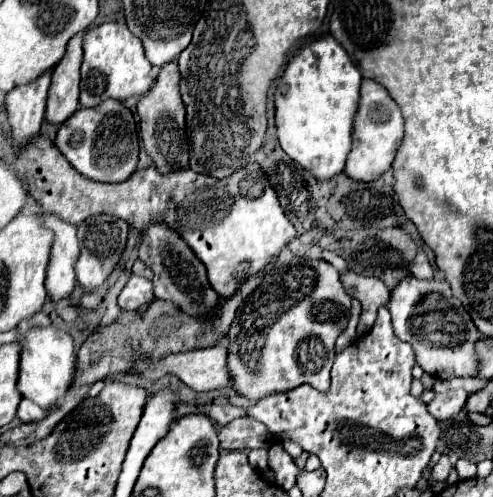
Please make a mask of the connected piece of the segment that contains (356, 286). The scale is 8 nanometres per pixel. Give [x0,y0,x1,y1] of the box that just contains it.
[340,269,390,335]

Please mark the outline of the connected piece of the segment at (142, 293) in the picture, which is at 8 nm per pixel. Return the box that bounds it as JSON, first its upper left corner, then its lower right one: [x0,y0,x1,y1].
[118,275,154,311]

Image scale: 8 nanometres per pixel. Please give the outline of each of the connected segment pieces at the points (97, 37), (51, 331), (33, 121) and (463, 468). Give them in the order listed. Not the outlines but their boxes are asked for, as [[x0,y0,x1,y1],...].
[[80,21,152,107],[16,325,76,409],[6,73,50,147],[456,459,476,479]]

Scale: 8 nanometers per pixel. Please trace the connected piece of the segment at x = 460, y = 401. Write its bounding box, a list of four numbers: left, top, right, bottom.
[428,389,468,419]

